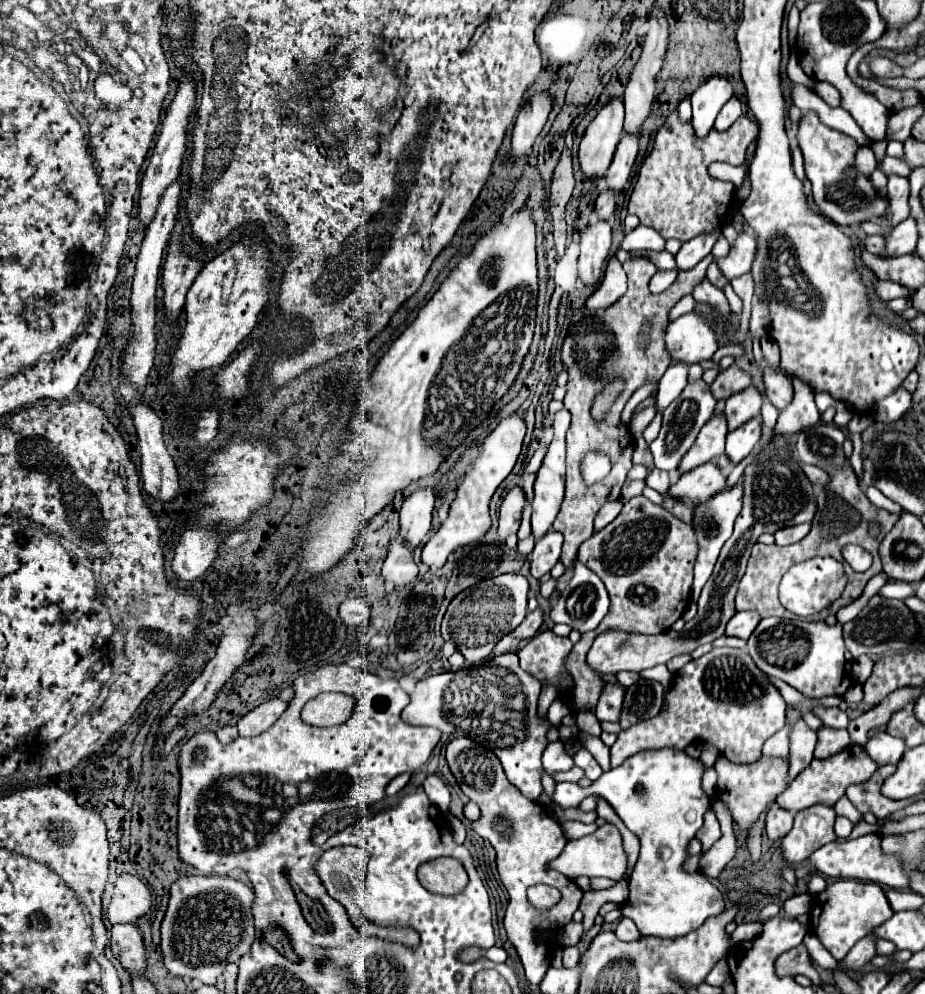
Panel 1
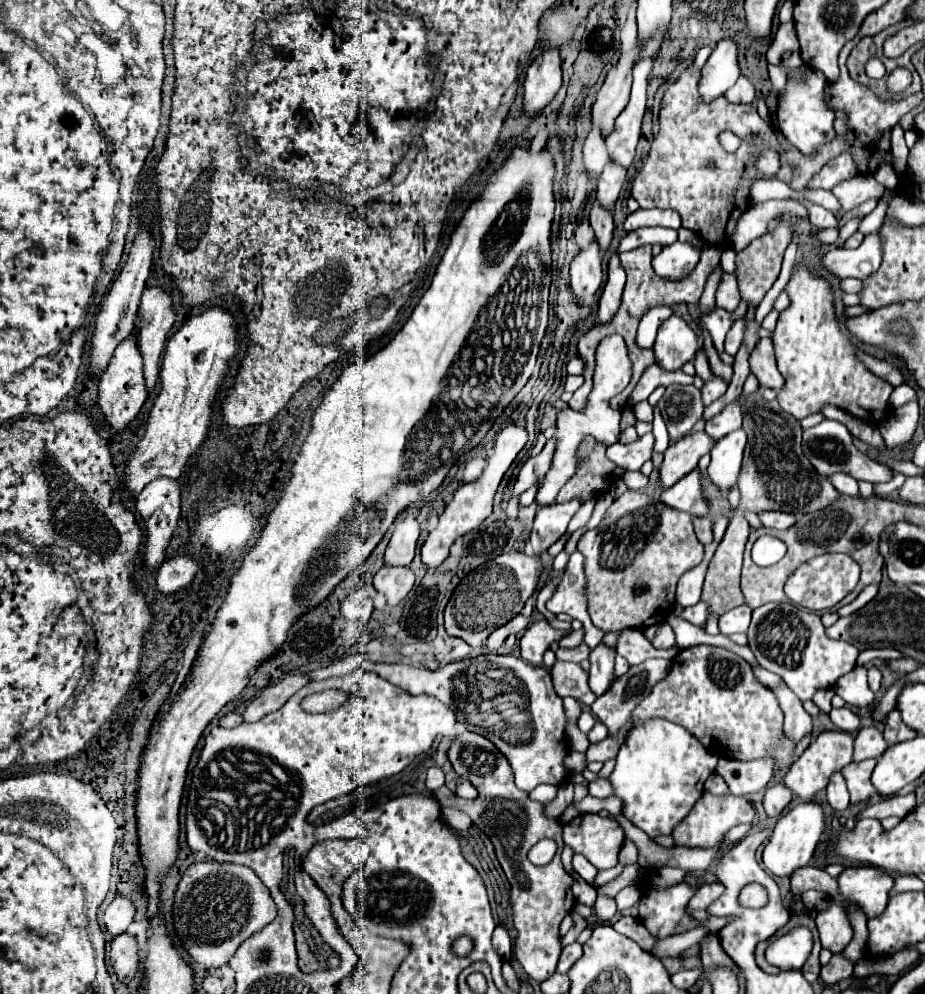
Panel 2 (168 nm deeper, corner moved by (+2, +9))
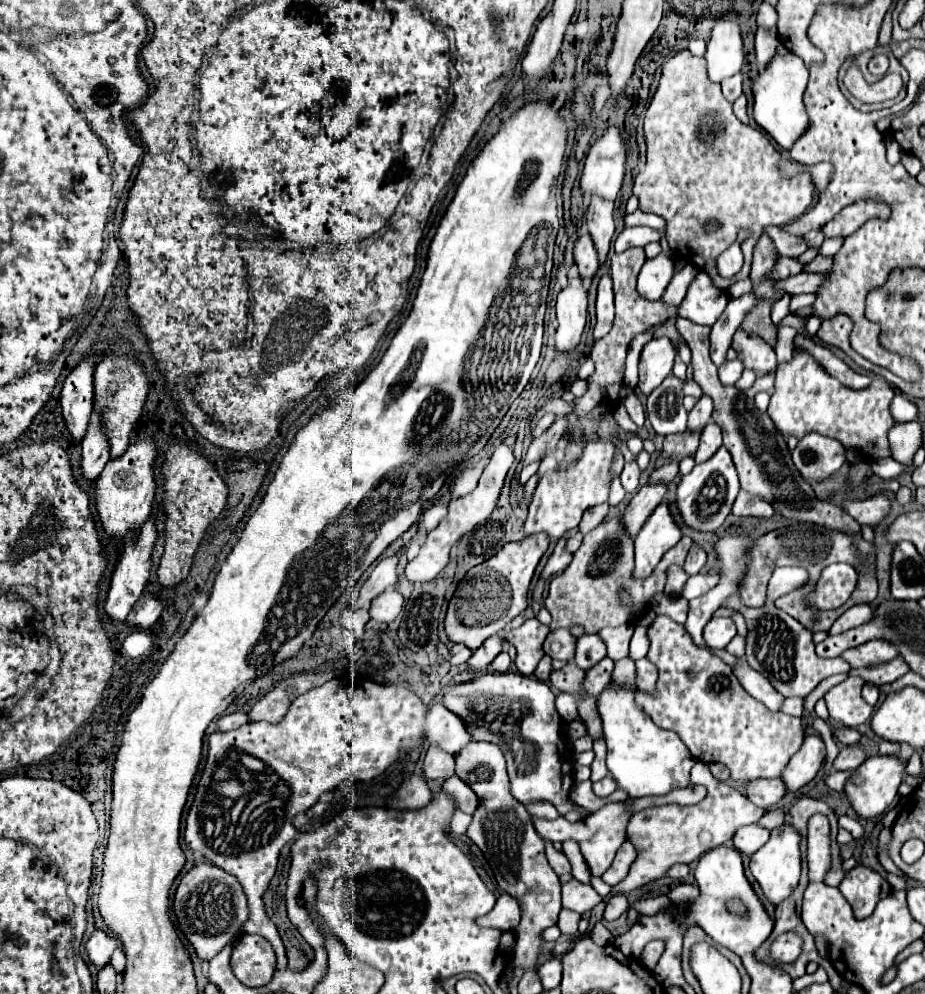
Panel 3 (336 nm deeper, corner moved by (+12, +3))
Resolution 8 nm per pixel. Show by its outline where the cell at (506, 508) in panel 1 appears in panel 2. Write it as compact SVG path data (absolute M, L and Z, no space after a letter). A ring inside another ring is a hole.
M554 439L544 445L544 451L542 451L540 455L530 457L530 459L522 465L522 469L520 469L520 473L518 473L518 479L516 479L516 483L514 483L514 487L512 487L512 493L510 493L512 497L522 495L526 489L538 485L538 483L544 479L546 471L550 469L552 451L554 451Z

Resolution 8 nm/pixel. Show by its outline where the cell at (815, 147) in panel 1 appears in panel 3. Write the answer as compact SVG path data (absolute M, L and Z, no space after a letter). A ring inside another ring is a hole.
M776 53L752 85L754 121L784 149L790 149L792 143L804 133L808 125L808 115L802 103L806 83L808 83L808 67L804 65L804 61L794 53L786 55Z

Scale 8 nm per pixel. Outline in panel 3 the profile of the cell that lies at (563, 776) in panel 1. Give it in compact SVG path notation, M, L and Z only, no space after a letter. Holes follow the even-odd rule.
M658 615L654 623L648 627L650 649L646 659L650 659L658 667L658 695L652 699L646 693L636 695L638 705L652 717L652 721L662 727L678 733L684 745L690 749L692 757L704 763L724 763L732 771L732 779L750 781L758 777L780 777L790 757L800 749L804 731L802 721L798 717L790 717L784 713L772 713L760 701L752 699L744 687L740 687L732 669L718 657L692 643L688 631L672 621L668 615Z

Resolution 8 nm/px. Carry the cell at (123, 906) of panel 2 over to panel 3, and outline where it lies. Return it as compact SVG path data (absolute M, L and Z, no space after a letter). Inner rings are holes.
M98 929L92 933L92 937L86 943L88 959L96 969L102 969L110 963L114 949L116 949L116 939L104 931L98 931Z

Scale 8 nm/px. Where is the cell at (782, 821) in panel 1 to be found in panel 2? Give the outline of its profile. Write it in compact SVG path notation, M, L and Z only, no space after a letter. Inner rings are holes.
M774 783L764 793L764 811L768 817L778 817L792 803L794 795L782 783Z

